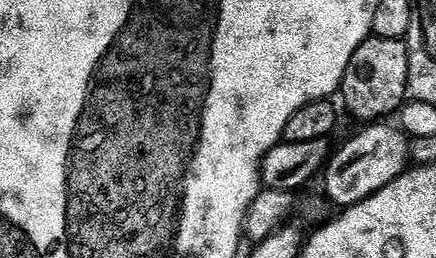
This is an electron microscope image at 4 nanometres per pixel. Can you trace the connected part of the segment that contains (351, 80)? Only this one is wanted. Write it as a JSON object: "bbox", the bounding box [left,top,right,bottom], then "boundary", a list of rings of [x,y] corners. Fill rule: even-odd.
{"bbox":[339,36,409,124],"boundary":[[[370,36],[351,56],[347,72],[341,81],[339,98],[361,121],[361,124],[377,124],[388,114],[396,115],[407,101],[409,93],[409,47],[402,40],[387,40]]]}

